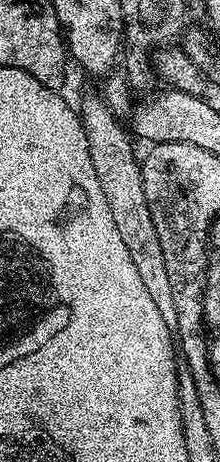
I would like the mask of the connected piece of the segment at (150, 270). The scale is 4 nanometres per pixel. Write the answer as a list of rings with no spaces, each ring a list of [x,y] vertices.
[[[102,96],[85,98],[77,105],[77,112],[83,120],[85,139],[89,143],[89,159],[93,159],[93,171],[97,171],[97,183],[101,183],[101,195],[105,195],[105,203],[109,203],[113,224],[117,226],[129,256],[133,258],[133,264],[137,266],[141,283],[145,283],[145,291],[149,291],[149,299],[153,299],[161,319],[165,319],[165,327],[175,331],[177,307],[173,307],[173,287],[169,287],[169,275],[165,275],[165,255],[157,239],[157,227],[153,227],[153,215],[149,215],[143,167],[137,153],[135,157],[135,149],[131,146],[132,138],[124,124],[114,117]]]

